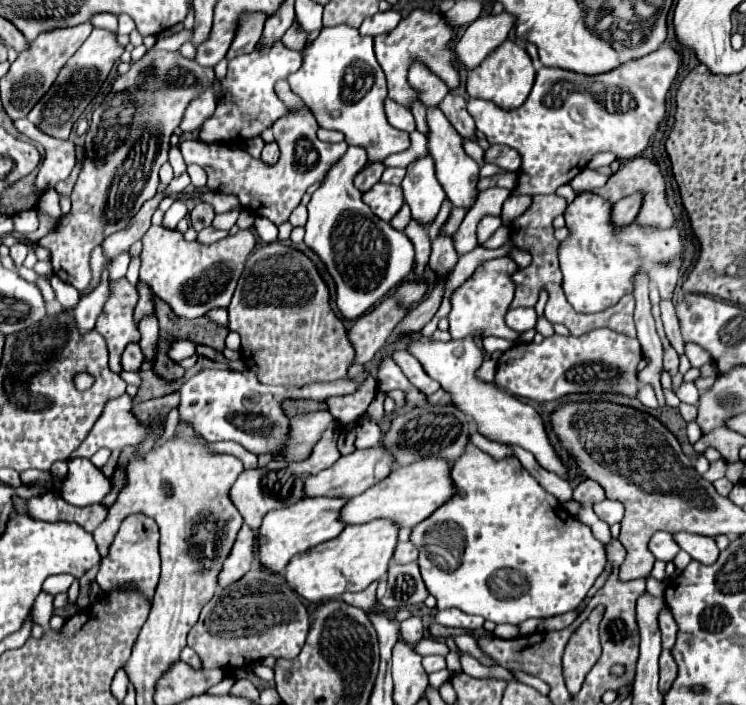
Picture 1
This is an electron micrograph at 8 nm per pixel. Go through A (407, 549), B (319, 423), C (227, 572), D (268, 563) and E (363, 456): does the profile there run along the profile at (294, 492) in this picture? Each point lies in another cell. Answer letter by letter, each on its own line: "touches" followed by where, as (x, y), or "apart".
A: apart
B: touches (294, 460)
C: touches (250, 527)
D: touches (274, 509)
E: touches (302, 484)

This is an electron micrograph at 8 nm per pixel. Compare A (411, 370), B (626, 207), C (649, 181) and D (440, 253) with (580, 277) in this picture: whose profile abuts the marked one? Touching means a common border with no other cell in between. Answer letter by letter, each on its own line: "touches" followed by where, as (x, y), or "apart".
A: apart
B: touches (613, 224)
C: touches (653, 226)
D: apart

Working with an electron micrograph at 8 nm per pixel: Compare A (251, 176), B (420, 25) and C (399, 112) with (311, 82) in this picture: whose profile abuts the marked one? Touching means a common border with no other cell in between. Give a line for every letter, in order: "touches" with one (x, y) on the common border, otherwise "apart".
A: touches (303, 101)
B: touches (380, 66)
C: touches (389, 122)

